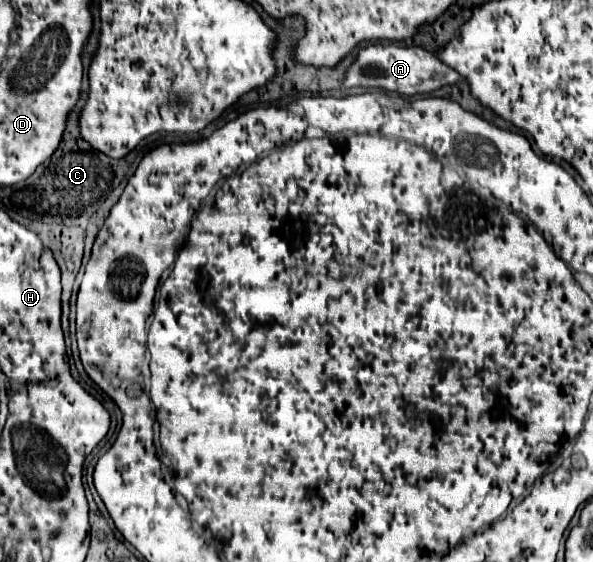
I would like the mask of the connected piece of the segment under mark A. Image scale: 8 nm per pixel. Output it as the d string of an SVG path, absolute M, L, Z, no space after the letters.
M397 43L370 44L359 51L357 61L349 67L345 87L369 87L369 89L385 89L399 95L417 95L429 93L443 85L455 85L463 77L439 61L439 57L421 47L399 47Z

